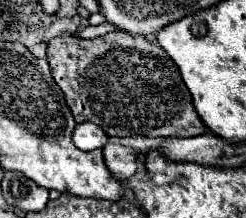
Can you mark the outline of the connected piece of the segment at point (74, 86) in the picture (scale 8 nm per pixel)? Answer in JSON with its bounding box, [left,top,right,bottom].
[47,30,207,138]

